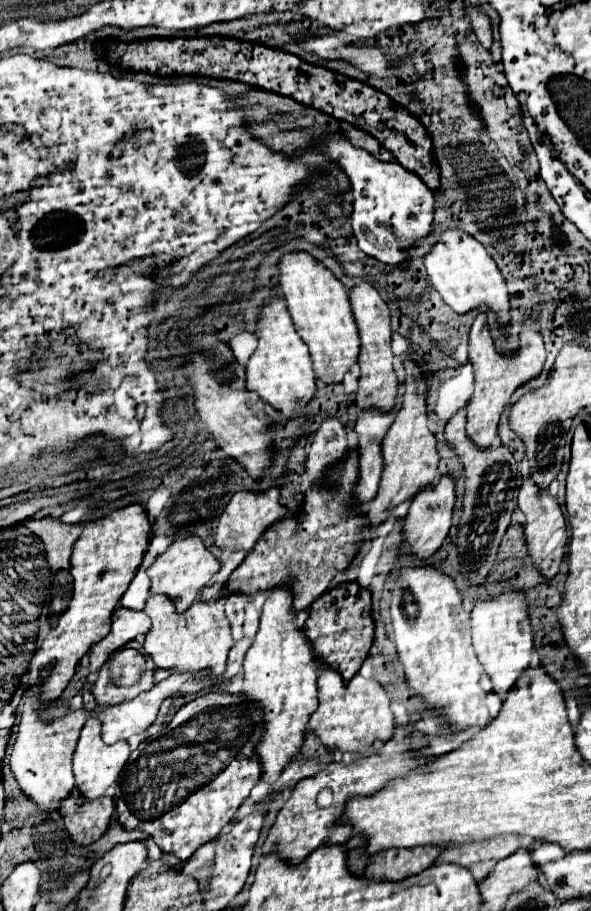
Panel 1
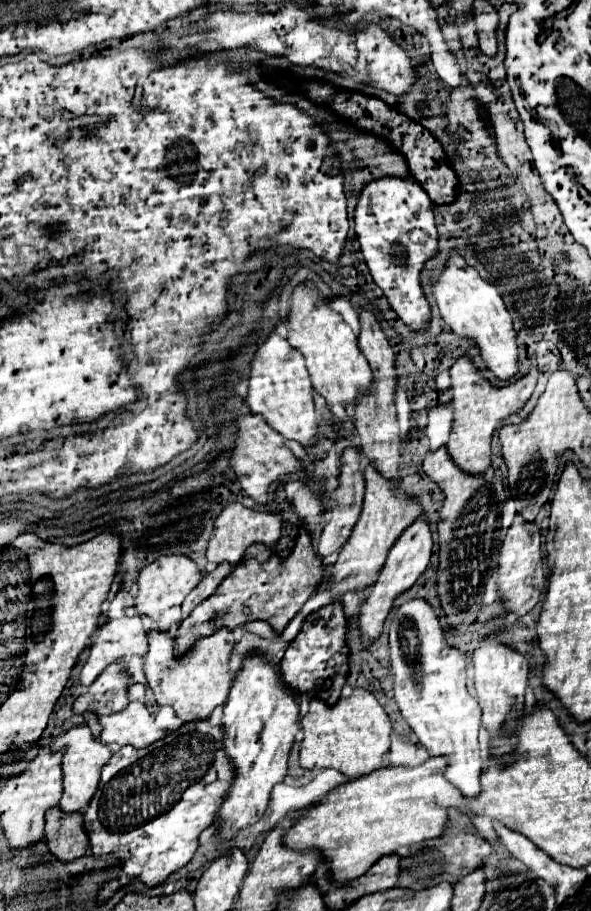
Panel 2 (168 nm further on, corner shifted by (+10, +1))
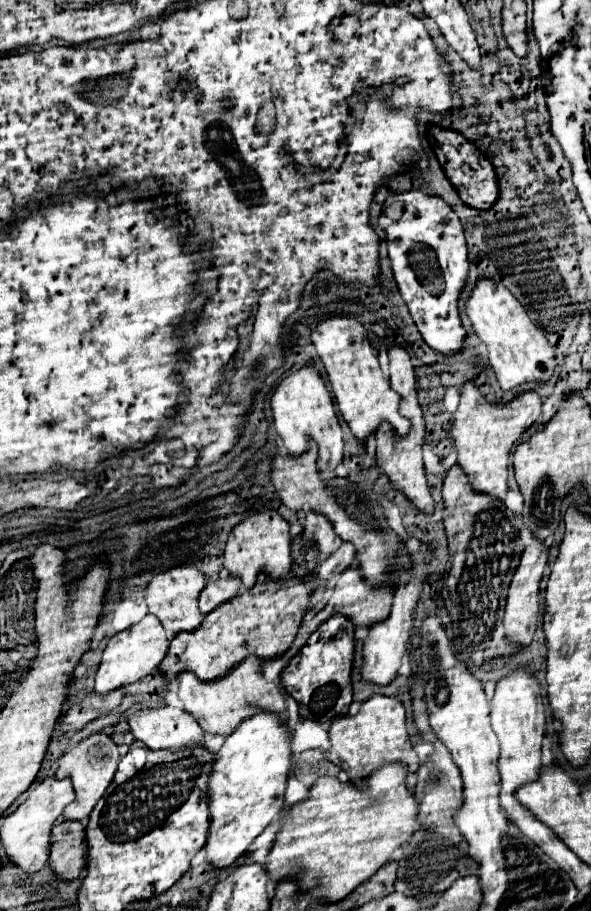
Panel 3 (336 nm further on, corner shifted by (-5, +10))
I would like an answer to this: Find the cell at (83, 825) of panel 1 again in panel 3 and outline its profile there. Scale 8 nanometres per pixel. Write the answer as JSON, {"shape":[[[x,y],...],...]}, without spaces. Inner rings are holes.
{"shape":[[[62,821],[52,827],[50,865],[62,879],[76,879],[84,873],[88,857],[86,827],[82,821]]]}

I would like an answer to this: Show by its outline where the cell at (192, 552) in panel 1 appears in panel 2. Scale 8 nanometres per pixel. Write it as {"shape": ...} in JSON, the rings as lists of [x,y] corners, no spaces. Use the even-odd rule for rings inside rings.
{"shape":[[[161,556],[149,566],[145,566],[139,572],[139,594],[135,598],[135,608],[139,616],[147,616],[157,624],[157,630],[167,632],[173,624],[179,624],[183,620],[181,604],[185,596],[199,584],[201,572],[195,566],[195,562],[187,556]]]}

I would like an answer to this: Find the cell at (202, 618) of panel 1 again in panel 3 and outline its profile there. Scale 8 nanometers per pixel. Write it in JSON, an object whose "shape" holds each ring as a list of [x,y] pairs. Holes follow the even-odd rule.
{"shape":[[[256,655],[246,657],[244,661],[234,665],[224,677],[214,681],[200,681],[194,673],[178,673],[176,679],[178,679],[178,699],[182,701],[184,709],[208,733],[228,735],[240,723],[240,719],[248,717],[248,705],[262,705],[262,709],[276,709],[284,719],[288,719],[284,695],[274,683],[266,681],[262,663]]]}

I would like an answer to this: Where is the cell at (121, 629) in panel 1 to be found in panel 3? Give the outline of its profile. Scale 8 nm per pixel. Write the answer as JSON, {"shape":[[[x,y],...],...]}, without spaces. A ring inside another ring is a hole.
{"shape":[[[146,615],[136,625],[112,635],[106,649],[104,649],[102,663],[100,663],[98,671],[96,671],[96,687],[94,687],[94,691],[102,695],[102,693],[108,693],[108,691],[112,691],[116,687],[134,683],[134,681],[150,675],[160,665],[160,661],[166,657],[168,645],[170,645],[170,641],[166,637],[166,631],[164,631],[164,627],[160,625],[160,621],[154,615]]]}

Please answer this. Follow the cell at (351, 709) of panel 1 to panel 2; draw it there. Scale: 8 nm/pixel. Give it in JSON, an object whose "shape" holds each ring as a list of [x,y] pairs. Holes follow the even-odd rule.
{"shape":[[[355,688],[349,698],[341,698],[335,706],[313,698],[301,726],[305,732],[299,756],[301,768],[335,768],[347,778],[357,778],[387,764],[383,756],[391,744],[391,720],[377,698],[363,688]]]}

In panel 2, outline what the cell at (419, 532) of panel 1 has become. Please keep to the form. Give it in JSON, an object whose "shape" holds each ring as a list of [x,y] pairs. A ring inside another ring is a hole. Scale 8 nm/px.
{"shape":[[[419,518],[401,534],[401,538],[391,548],[387,562],[379,574],[379,580],[371,588],[371,594],[359,612],[359,630],[361,630],[361,638],[363,638],[365,646],[371,646],[383,634],[383,626],[385,626],[385,620],[387,620],[391,608],[393,608],[393,600],[399,594],[403,594],[405,590],[409,590],[417,582],[417,578],[425,572],[429,558],[431,558],[431,546],[433,546],[433,540],[431,540],[429,524],[423,518]]]}

